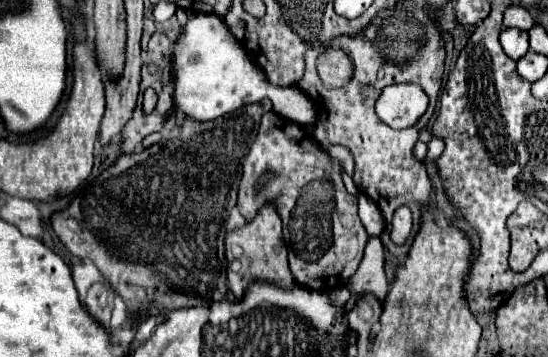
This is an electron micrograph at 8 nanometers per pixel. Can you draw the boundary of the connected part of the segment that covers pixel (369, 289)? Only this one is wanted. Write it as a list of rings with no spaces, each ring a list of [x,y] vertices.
[[[370,237],[364,249],[364,259],[354,273],[354,277],[346,283],[352,295],[356,293],[370,293],[378,297],[382,304],[388,295],[388,281],[384,275],[384,247],[378,237]]]

